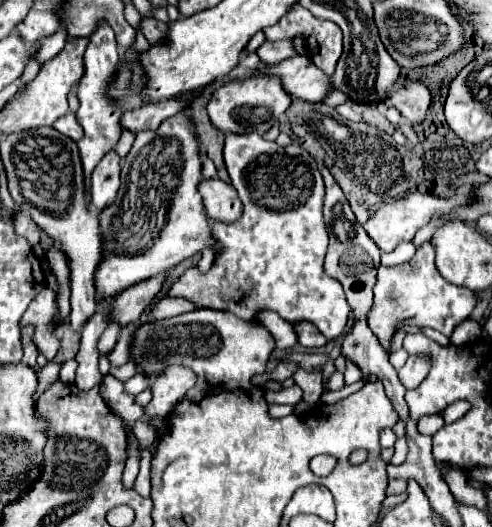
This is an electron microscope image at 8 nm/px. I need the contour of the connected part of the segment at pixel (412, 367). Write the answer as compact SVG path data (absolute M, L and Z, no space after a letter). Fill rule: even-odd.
M410 356L408 362L402 366L402 370L398 370L398 378L406 390L412 390L426 378L428 368L430 368L430 362L426 358Z

